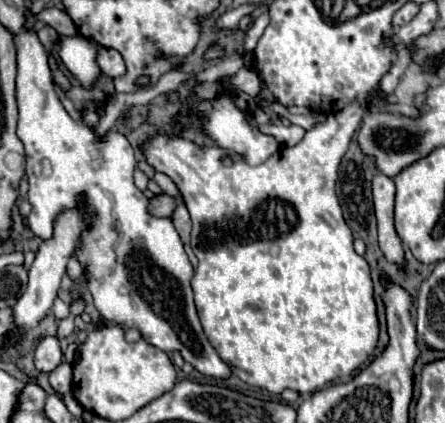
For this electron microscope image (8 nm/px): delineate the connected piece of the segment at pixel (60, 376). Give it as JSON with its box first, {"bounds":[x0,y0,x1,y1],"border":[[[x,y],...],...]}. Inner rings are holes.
{"bounds":[49,362,73,392],"border":[[[63,362],[57,370],[53,370],[49,374],[49,380],[51,380],[51,386],[57,390],[57,392],[67,392],[71,390],[71,380],[73,380],[73,372],[71,372],[71,366],[67,362]]]}

